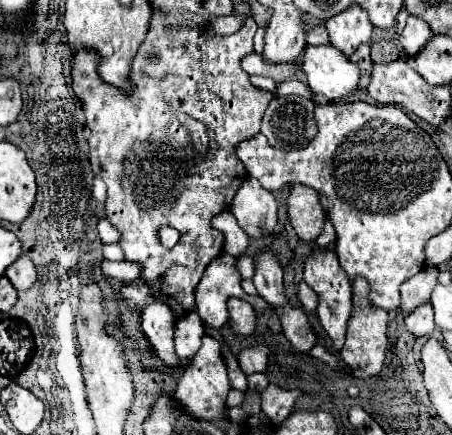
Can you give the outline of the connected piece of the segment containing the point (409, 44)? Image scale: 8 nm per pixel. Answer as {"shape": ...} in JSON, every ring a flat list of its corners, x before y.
{"shape":[[409,16,405,30,399,34,397,40,399,40,399,44,401,44,403,52,405,52,405,56,415,58,415,56,427,46,427,42,431,40,431,36,433,36,433,34,431,34,429,26,427,26,421,18]]}

